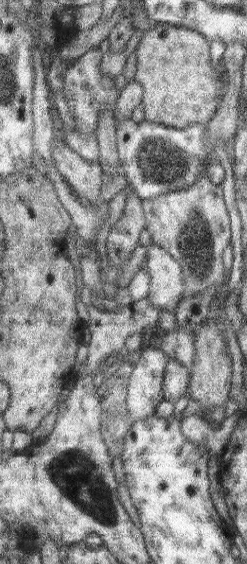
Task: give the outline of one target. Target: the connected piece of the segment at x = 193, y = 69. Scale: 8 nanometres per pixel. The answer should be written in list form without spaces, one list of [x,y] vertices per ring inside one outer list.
[[[167,21],[156,22],[141,39],[137,49],[138,65],[136,79],[146,85],[146,96],[143,107],[146,119],[161,122],[165,125],[186,129],[194,123],[210,123],[224,104],[228,93],[228,81],[224,82],[225,69],[219,69],[212,56],[212,40],[198,29],[177,25]]]

